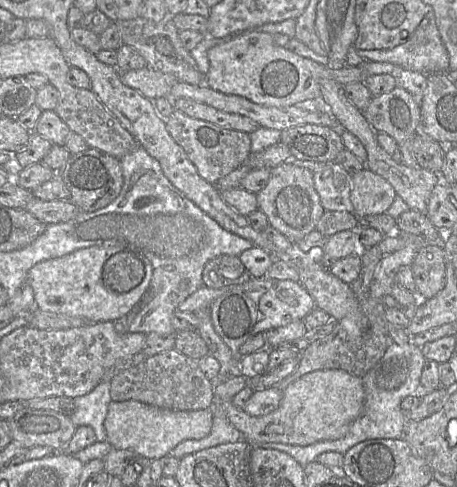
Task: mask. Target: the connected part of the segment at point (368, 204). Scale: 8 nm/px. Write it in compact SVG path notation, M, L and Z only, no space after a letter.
M367 167L351 175L350 200L355 215L386 213L396 197L393 186Z

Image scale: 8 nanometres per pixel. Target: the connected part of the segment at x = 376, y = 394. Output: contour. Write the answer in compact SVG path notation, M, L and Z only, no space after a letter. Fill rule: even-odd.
M390 342L383 357L363 377L365 401L361 415L350 427L350 433L344 438L333 441L319 441L307 446L288 445L282 443L263 443L253 447L276 449L287 453L303 468L325 452L345 454L356 444L372 439L399 439L403 438L407 426L406 413L401 409L402 400L413 394L419 394L420 377L425 363L420 347L412 342L400 346Z

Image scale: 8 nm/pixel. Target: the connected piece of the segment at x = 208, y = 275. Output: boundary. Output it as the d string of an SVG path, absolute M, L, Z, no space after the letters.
M220 255L206 263L202 278L204 286L218 289L244 283L251 275L238 256Z

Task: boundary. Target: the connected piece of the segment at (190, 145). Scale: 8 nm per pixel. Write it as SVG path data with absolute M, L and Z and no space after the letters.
M174 109L166 119L166 128L195 165L198 174L211 184L216 183L234 169L245 164L251 154L249 133L224 128L202 119L192 118L180 110Z

